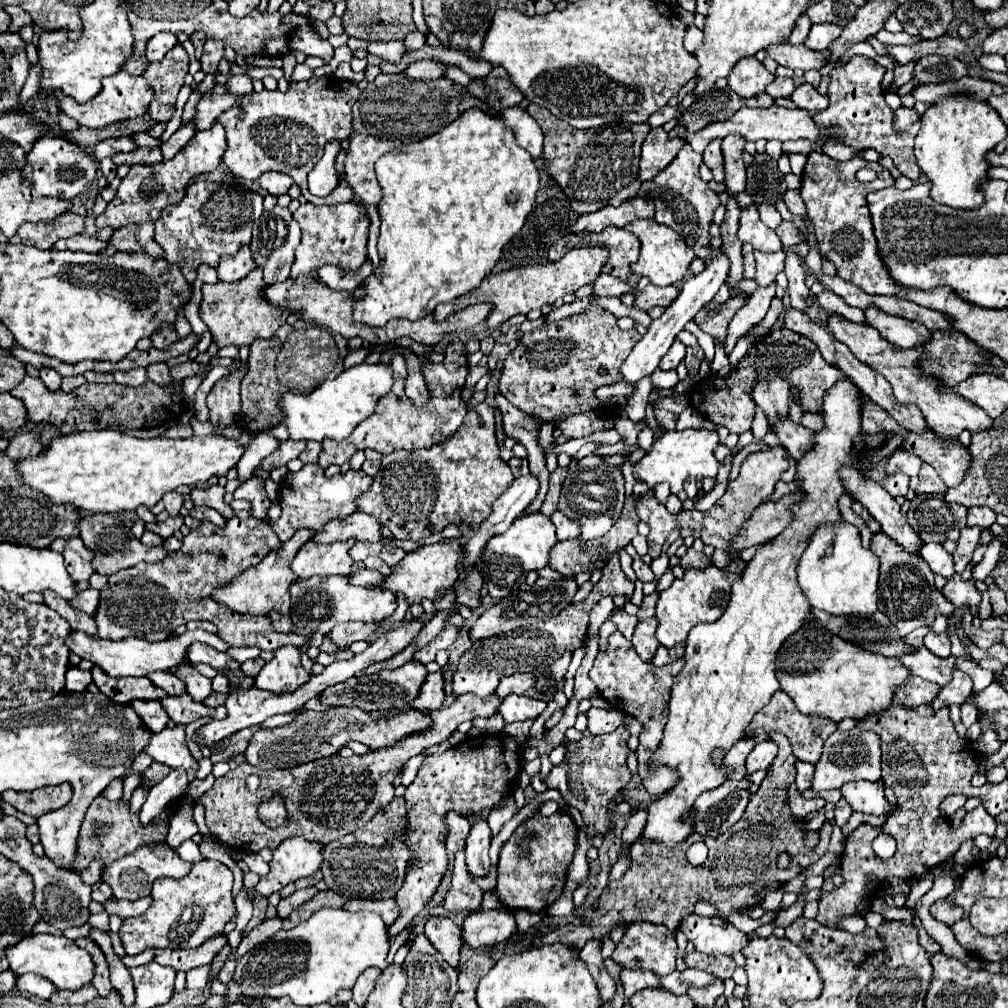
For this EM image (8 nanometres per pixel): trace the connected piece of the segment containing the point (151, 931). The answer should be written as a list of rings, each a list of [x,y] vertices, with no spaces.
[[[202,860],[192,866],[190,874],[176,880],[176,878],[160,878],[154,882],[154,894],[150,908],[136,916],[128,918],[120,926],[120,940],[126,954],[140,954],[146,948],[198,948],[206,940],[216,934],[222,934],[226,922],[234,916],[234,900],[232,900],[232,872],[218,860]]]

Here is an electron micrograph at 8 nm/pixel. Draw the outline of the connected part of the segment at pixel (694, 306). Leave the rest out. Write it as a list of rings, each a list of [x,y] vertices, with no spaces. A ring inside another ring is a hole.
[[[720,248],[720,250],[712,256],[712,260],[708,262],[708,266],[706,266],[700,274],[690,276],[690,278],[684,282],[684,286],[682,286],[684,292],[680,292],[680,296],[664,310],[664,314],[662,314],[660,318],[652,320],[648,332],[646,332],[646,334],[642,336],[642,340],[632,348],[632,352],[628,354],[628,358],[624,360],[624,364],[620,366],[620,374],[622,374],[622,380],[624,380],[624,382],[634,384],[634,382],[638,382],[640,378],[652,374],[652,372],[658,368],[660,358],[662,358],[662,356],[666,354],[666,350],[672,346],[672,342],[674,342],[674,338],[678,336],[678,332],[684,330],[684,326],[716,296],[718,288],[726,282],[728,272],[730,272],[730,260],[728,260],[728,256],[724,254],[724,250]]]

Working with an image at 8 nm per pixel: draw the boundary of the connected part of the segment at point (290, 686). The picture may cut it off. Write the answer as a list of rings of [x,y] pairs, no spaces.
[[[282,646],[274,650],[274,658],[264,664],[254,686],[270,692],[294,692],[308,682],[310,672],[302,668],[300,650],[296,646]]]

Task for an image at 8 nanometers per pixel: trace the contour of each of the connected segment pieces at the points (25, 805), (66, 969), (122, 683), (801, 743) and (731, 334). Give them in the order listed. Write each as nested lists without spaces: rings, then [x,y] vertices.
[[[68,782],[58,784],[58,786],[36,788],[32,792],[8,790],[2,794],[2,800],[6,800],[20,812],[34,816],[34,818],[40,818],[42,814],[46,814],[50,810],[66,806],[70,802],[70,798],[72,798],[72,786]]]
[[[30,934],[30,936],[22,938],[18,944],[8,946],[6,948],[6,958],[10,962],[10,970],[16,976],[34,972],[34,974],[40,974],[40,976],[48,978],[54,986],[68,988],[68,990],[76,990],[76,988],[88,984],[92,980],[92,974],[94,974],[94,962],[92,962],[90,954],[86,950],[78,948],[76,942],[66,938],[66,936]]]
[[[94,666],[92,674],[100,692],[120,704],[130,700],[160,700],[166,696],[166,692],[156,688],[148,678],[112,678],[100,666]]]
[[[778,690],[772,696],[772,700],[768,702],[768,706],[764,706],[764,712],[756,714],[756,718],[752,720],[752,730],[748,730],[748,736],[758,736],[758,732],[770,732],[770,730],[778,730],[778,732],[782,732],[782,734],[788,736],[788,740],[792,744],[792,752],[794,752],[794,756],[798,760],[816,764],[820,760],[824,740],[836,730],[836,724],[828,722],[826,718],[808,718],[808,716],[804,716],[796,708],[796,704],[792,702],[792,698],[788,698],[788,694],[784,694],[782,690]]]
[[[772,282],[770,286],[764,286],[764,288],[758,288],[750,298],[748,302],[744,304],[744,308],[732,318],[730,326],[728,326],[728,334],[726,334],[726,354],[730,354],[730,350],[736,346],[736,342],[754,326],[758,324],[760,320],[764,320],[768,308],[770,308],[770,302],[776,294],[776,282]]]

